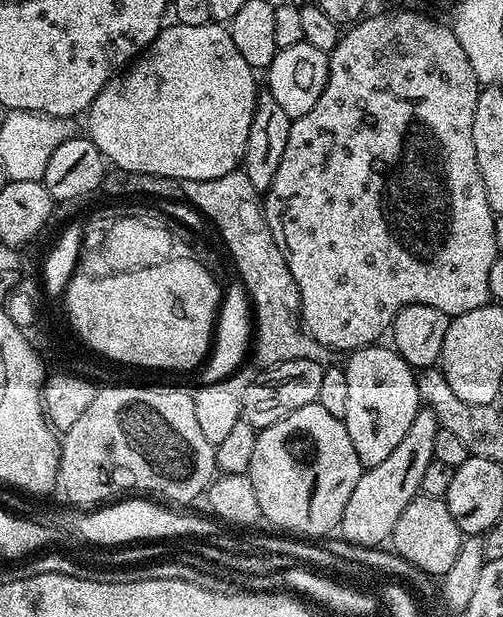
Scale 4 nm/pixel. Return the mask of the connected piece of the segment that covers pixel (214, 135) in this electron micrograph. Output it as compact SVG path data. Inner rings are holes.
M212 21L205 25L181 25L172 22L170 25L164 26L159 36L153 40L151 46L142 55L138 56L122 73L113 76L105 85L105 89L101 89L101 93L97 93L97 97L85 112L86 138L91 139L93 145L97 145L97 149L108 164L114 165L120 171L149 173L180 181L185 179L213 181L213 177L225 177L225 173L236 170L243 162L245 145L249 141L249 125L253 125L253 109L261 90L260 84L255 84L255 75L257 75L256 68L251 67L249 61L245 61L245 57L241 57L237 45L233 45L230 30L224 24Z

